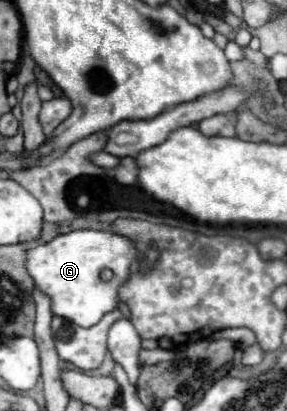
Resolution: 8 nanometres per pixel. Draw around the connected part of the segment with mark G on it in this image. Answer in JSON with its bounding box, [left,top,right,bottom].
[26,231,158,327]

